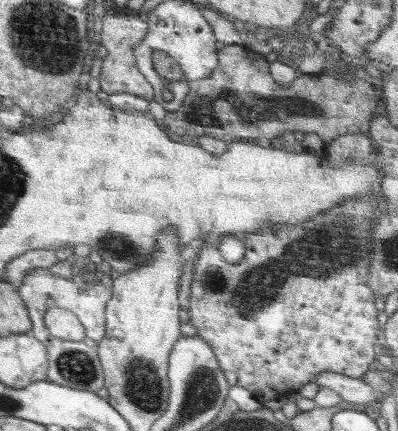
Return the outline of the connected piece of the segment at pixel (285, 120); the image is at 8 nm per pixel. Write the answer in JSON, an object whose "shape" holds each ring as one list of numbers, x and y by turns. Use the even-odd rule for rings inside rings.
{"shape":[[243,44,225,45,220,53,218,69,195,83,185,99,184,106,166,112,161,120,172,136,181,139,197,140,199,136,212,136,224,142,234,142,242,138,276,138,284,132,314,132,325,143,345,134,368,133,370,121,376,114,380,100,379,90,360,79,345,79,330,74,302,73,288,87,282,87,271,77,265,56,248,50]]}

